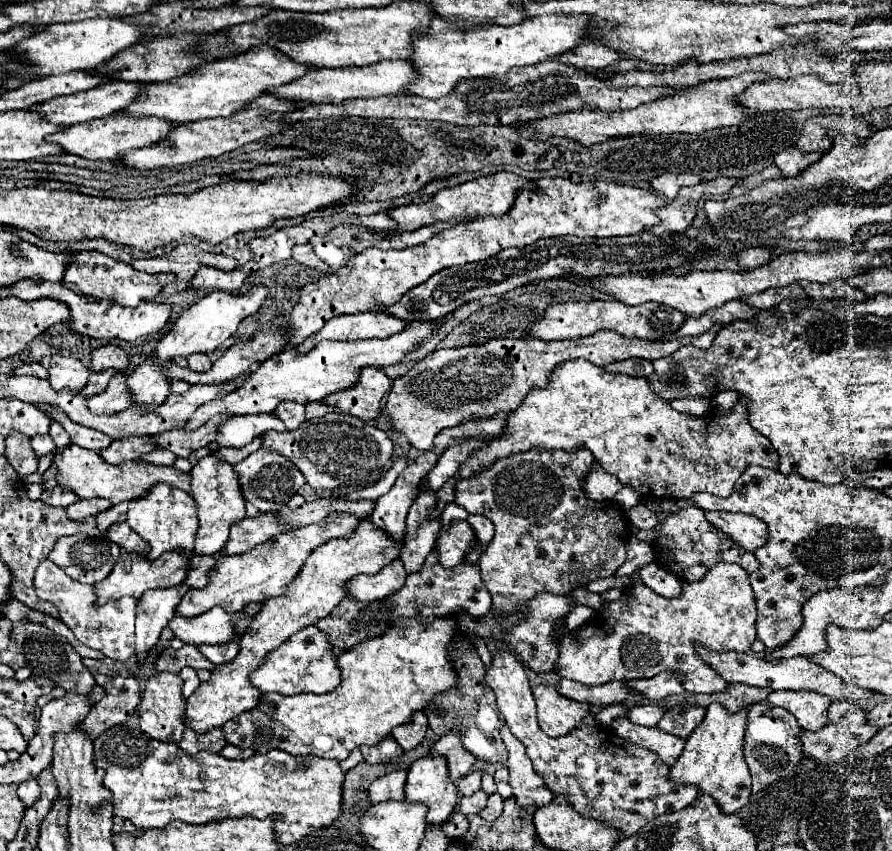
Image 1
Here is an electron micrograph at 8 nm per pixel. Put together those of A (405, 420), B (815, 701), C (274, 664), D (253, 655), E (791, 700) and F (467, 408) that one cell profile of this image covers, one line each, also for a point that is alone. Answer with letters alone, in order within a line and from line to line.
A F
B E
C
D

